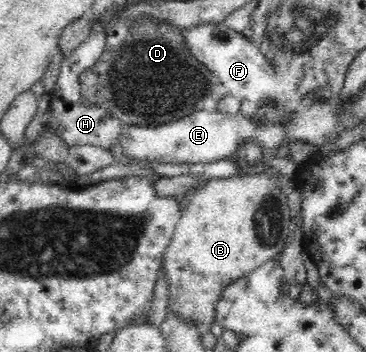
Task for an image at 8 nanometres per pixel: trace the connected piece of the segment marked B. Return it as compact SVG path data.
M254 173L207 179L195 189L195 193L190 195L188 206L182 211L182 218L175 226L170 244L162 254L164 276L169 286L166 310L186 321L186 324L198 328L207 324L210 327L216 324L217 304L227 286L271 258L278 259L290 241L288 236L294 232L295 225L287 194L282 193L281 181L268 173Z

